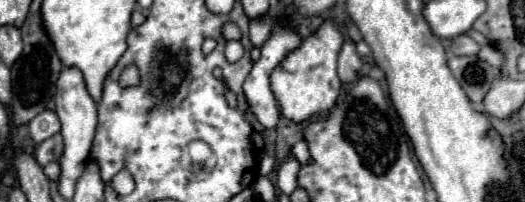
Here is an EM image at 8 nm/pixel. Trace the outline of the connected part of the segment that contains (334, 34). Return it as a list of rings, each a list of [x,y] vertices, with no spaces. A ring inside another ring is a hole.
[[[324,20],[320,28],[302,40],[302,44],[292,50],[274,70],[270,76],[272,92],[280,104],[280,110],[286,118],[294,122],[304,122],[312,114],[328,112],[332,104],[336,102],[336,96],[340,94],[340,78],[336,74],[336,56],[340,52],[340,44],[344,42],[344,36],[336,28],[332,20]]]

